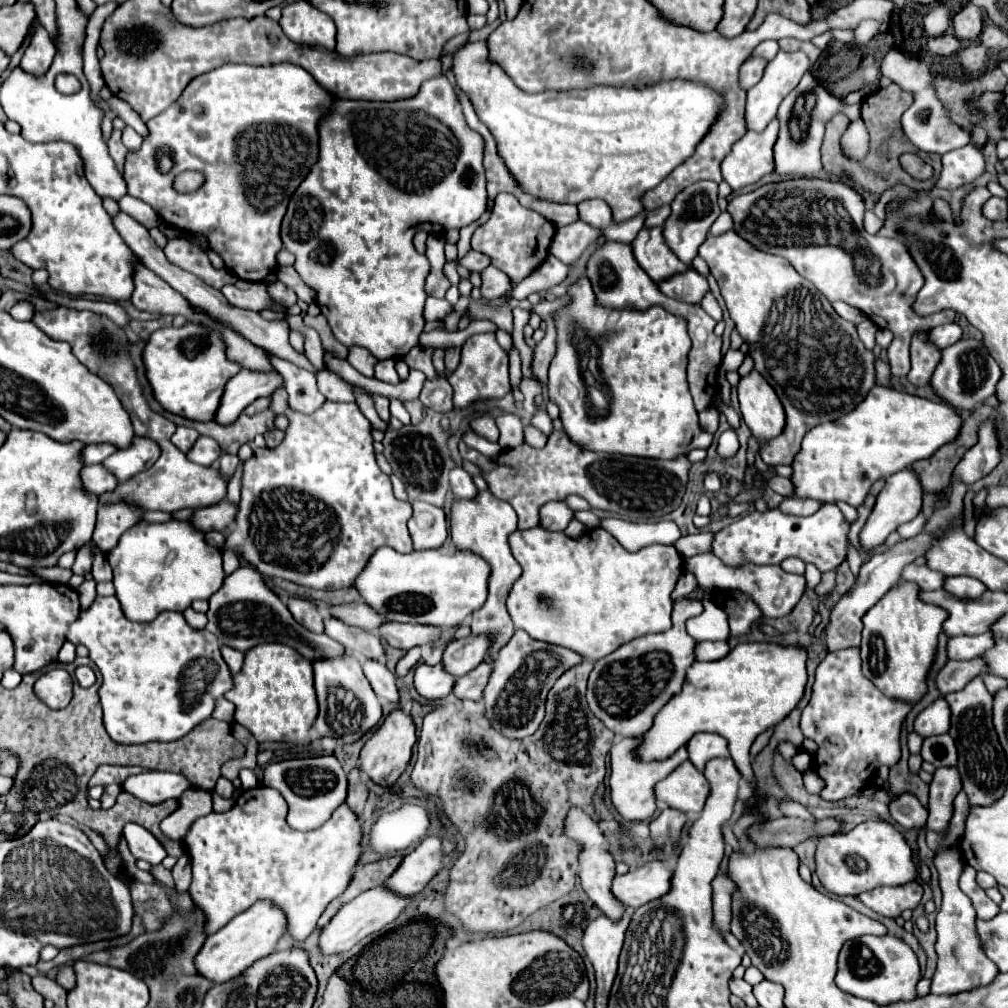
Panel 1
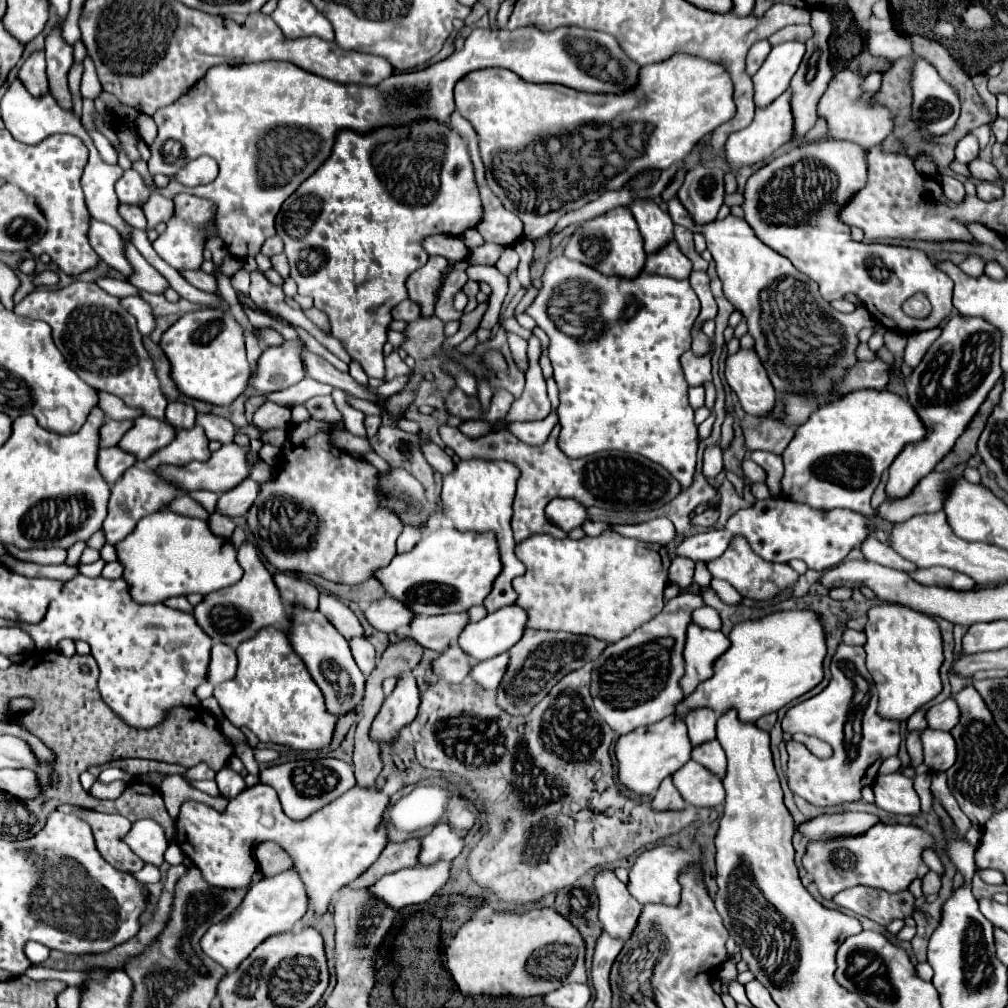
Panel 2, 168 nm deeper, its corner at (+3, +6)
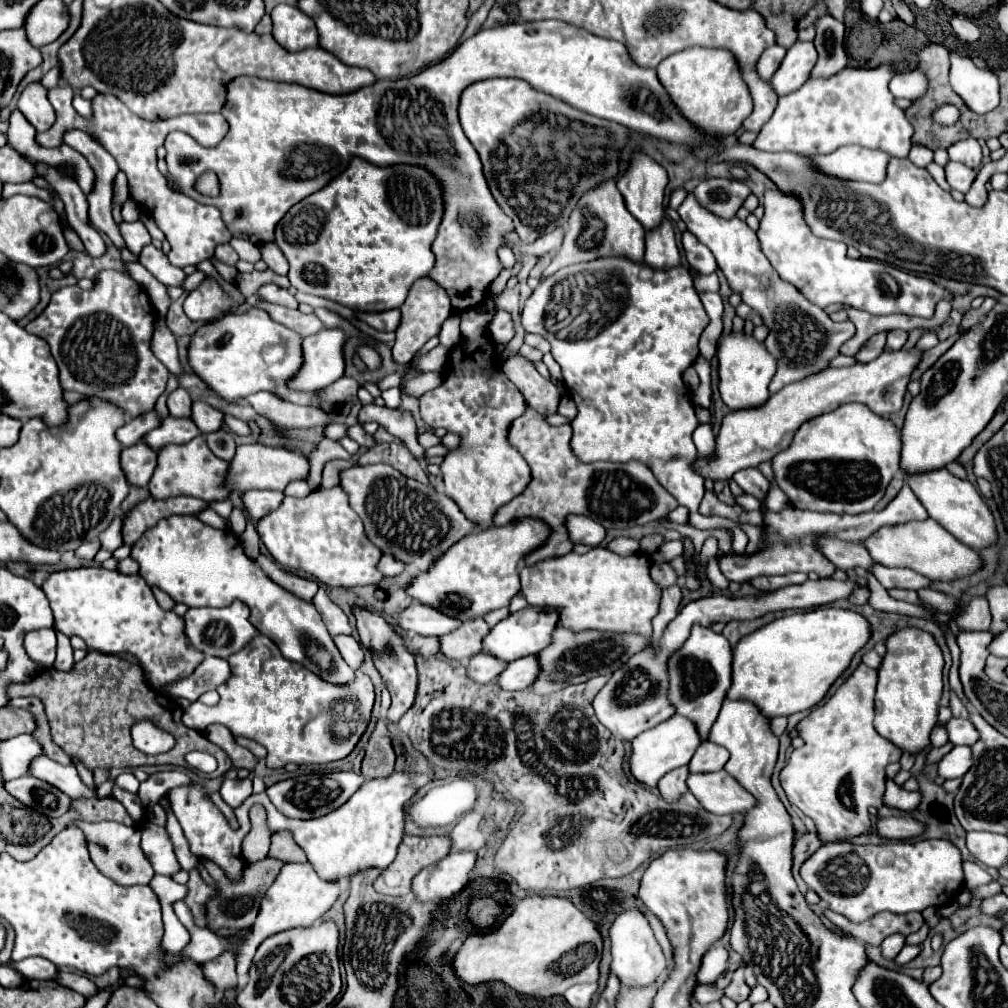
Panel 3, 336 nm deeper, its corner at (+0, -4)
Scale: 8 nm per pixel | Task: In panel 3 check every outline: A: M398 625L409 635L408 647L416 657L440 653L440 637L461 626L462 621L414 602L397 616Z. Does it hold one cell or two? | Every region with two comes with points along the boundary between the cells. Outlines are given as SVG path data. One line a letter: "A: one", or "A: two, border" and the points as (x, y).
A: two, border (409, 637), (414, 634), (422, 634), (435, 635), (439, 638)

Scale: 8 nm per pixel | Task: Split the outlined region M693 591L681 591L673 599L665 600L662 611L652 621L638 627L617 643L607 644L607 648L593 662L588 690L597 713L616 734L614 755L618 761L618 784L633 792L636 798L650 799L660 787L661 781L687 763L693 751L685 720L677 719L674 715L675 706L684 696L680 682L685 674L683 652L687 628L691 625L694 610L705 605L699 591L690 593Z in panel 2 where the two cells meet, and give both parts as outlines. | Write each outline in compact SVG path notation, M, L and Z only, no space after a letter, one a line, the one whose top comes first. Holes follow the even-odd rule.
M695 590L681 591L679 595L670 600L665 600L662 611L638 627L634 632L617 643L607 644L607 648L593 662L591 671L590 694L594 708L603 721L612 728L616 736L630 733L633 729L645 725L656 724L660 720L675 714L675 706L684 696L680 686L681 678L685 674L684 647L688 625L691 625L691 614L695 609L704 606L702 596Z
M675 715L616 736L614 745L614 755L618 761L618 784L633 792L636 798L643 799L650 799L660 787L661 781L687 763L693 751L685 720L677 719Z

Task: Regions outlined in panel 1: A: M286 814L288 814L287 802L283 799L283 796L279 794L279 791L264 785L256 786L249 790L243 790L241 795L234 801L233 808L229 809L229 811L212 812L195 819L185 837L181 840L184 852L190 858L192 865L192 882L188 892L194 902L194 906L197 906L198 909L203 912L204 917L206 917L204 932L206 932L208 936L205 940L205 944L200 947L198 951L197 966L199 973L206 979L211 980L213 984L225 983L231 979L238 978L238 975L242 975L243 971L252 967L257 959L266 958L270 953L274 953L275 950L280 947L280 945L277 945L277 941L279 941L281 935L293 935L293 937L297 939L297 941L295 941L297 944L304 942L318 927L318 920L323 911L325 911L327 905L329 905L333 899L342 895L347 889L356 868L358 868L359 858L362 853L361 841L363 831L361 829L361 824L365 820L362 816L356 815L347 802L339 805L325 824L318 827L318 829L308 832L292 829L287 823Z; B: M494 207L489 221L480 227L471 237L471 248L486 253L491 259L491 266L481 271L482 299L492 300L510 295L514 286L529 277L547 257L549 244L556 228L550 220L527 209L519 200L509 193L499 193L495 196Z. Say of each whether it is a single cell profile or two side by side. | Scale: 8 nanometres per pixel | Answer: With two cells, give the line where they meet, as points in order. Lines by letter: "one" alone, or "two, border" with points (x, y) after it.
A: two, border (287, 934), (285, 913), (271, 900), (260, 899), (208, 935)
B: two, border (491, 264), (499, 268), (515, 284)

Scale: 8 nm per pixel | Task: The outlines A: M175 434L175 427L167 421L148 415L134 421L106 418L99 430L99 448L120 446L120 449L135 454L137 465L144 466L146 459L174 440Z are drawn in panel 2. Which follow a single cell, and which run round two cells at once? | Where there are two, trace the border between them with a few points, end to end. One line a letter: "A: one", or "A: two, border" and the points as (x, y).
A: two, border (133, 421), (119, 439), (119, 445)

